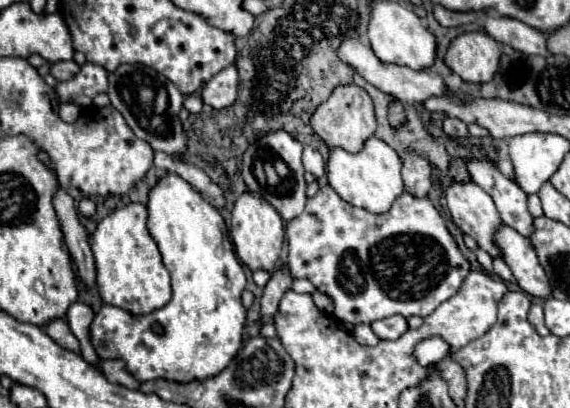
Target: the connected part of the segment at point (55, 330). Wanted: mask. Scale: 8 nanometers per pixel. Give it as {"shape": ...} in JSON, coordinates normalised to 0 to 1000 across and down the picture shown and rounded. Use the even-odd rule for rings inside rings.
{"shape":[[[93,782],[93,787],[86,787],[82,797],[75,797],[75,811],[100,841],[100,846],[107,846],[107,850],[114,850],[114,855],[121,855],[121,860],[139,860],[139,836],[135,836],[135,826],[125,816],[125,806],[121,806],[121,797],[118,797],[118,787],[114,782]]]}

